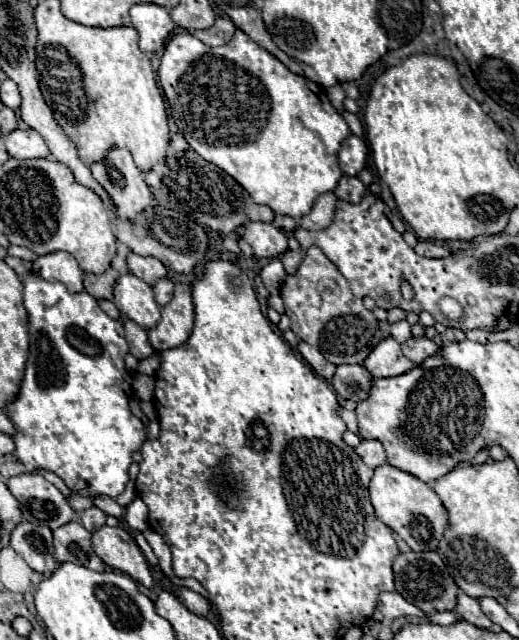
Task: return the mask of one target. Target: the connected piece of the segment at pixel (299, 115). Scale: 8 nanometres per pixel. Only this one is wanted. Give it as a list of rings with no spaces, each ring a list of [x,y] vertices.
[[[235,30],[233,38],[219,46],[219,48],[213,48],[213,46],[207,46],[203,44],[201,40],[197,40],[195,36],[191,36],[189,32],[181,32],[181,34],[175,34],[167,46],[165,46],[165,54],[161,58],[161,66],[159,66],[159,84],[169,100],[169,106],[171,106],[171,116],[177,124],[177,128],[181,130],[181,134],[185,136],[185,140],[189,142],[189,146],[201,156],[205,158],[207,162],[215,164],[217,168],[225,170],[229,176],[233,176],[249,194],[251,198],[257,202],[257,204],[267,204],[275,214],[285,214],[285,216],[291,216],[291,218],[301,218],[305,216],[311,206],[315,204],[315,200],[323,194],[323,192],[333,192],[337,188],[337,182],[341,178],[341,168],[339,168],[339,162],[337,162],[337,152],[341,148],[341,142],[351,134],[349,126],[345,124],[345,120],[341,118],[341,114],[331,106],[327,94],[323,88],[317,88],[315,84],[311,84],[309,80],[305,80],[303,76],[299,74],[293,74],[289,68],[285,68],[275,56],[271,56],[265,48],[261,48],[259,44],[255,44],[245,32],[241,30]]]

